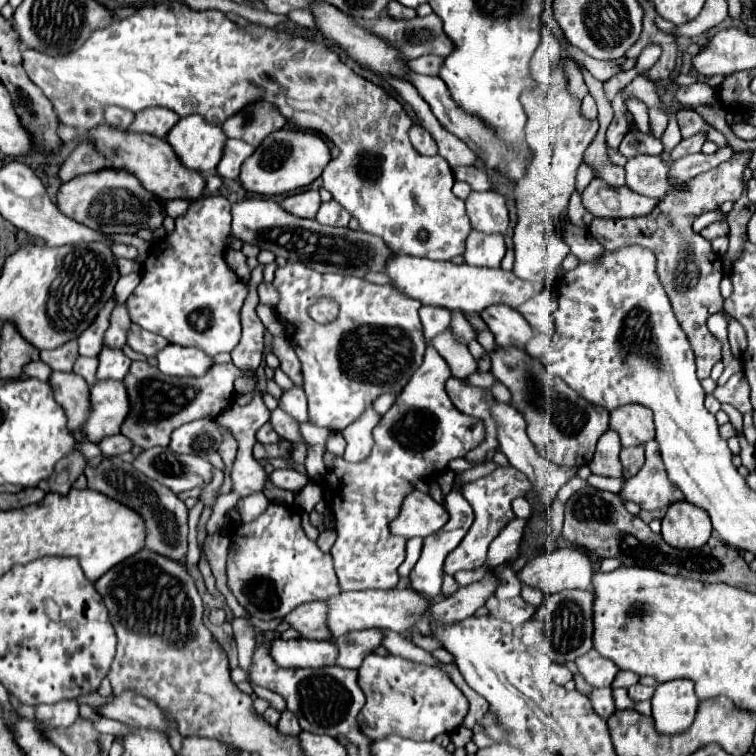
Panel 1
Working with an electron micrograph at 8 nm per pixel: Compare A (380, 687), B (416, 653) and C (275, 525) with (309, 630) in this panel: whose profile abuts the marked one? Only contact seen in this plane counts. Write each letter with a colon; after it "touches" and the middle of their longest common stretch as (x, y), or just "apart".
A: apart
B: apart
C: touches (304, 603)

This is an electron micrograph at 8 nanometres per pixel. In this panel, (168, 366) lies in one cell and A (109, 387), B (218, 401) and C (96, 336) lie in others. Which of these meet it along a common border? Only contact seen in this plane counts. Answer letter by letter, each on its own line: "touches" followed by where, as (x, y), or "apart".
A: apart
B: touches (182, 376)
C: apart

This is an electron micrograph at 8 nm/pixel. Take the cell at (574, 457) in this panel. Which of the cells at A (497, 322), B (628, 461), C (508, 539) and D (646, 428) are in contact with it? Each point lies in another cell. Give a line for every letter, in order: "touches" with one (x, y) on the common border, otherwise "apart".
A: touches (512, 346)
B: apart
C: apart
D: touches (609, 420)

